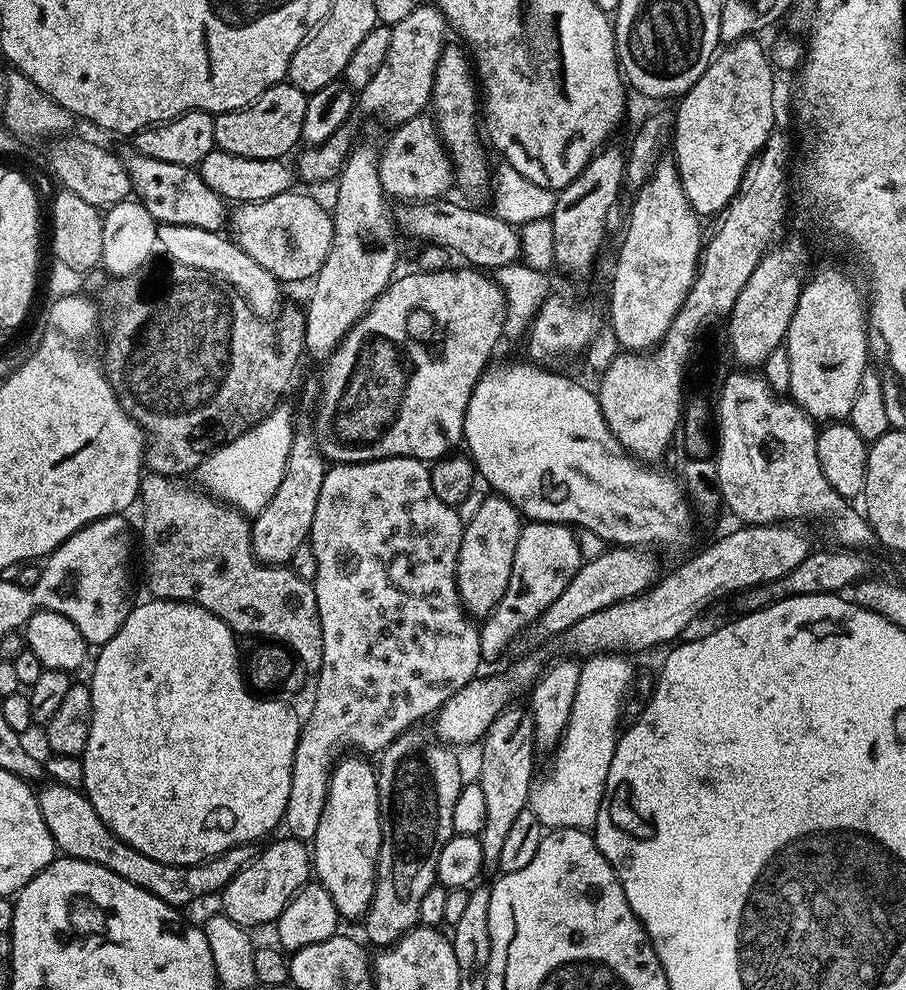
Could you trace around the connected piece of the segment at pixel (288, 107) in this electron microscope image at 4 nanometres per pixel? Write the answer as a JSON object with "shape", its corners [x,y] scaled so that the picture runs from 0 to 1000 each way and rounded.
{"shape":[[[310,83],[298,87],[279,105],[257,113],[244,113],[236,120],[238,148],[246,154],[263,156],[267,160],[308,162],[326,145],[332,144],[333,119],[338,115],[340,97],[322,85]]]}

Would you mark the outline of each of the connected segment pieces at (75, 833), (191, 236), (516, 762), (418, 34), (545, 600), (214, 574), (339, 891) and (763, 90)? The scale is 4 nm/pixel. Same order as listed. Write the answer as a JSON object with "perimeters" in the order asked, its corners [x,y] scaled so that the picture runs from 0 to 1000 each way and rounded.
{"perimeters":[[[[61,790],[53,792],[46,798],[43,797],[41,808],[52,837],[55,838],[63,858],[70,864],[113,874],[190,916],[202,917],[201,915],[227,903],[237,904],[245,901],[246,897],[257,889],[258,883],[265,881],[281,865],[283,859],[279,854],[265,854],[222,873],[196,874],[174,871],[173,868],[162,867],[161,864],[129,846],[108,825],[108,820],[104,818],[103,812],[92,799],[71,795]]],[[[177,226],[172,231],[172,246],[190,267],[200,267],[228,275],[231,279],[255,289],[264,295],[267,302],[278,311],[281,319],[304,321],[311,314],[309,307],[309,291],[311,284],[302,281],[298,273],[285,269],[276,257],[268,255],[259,242],[243,234],[223,232],[219,228],[192,228],[191,226]]],[[[563,713],[542,731],[531,754],[530,785],[528,791],[536,807],[536,830],[529,845],[534,869],[533,878],[546,882],[551,878],[555,848],[564,831],[582,817],[589,794],[591,743],[586,720]]],[[[468,2],[448,14],[444,22],[432,25],[432,30],[430,51],[417,75],[408,79],[403,89],[396,90],[395,109],[406,117],[421,117],[428,127],[436,127],[465,116],[476,106],[479,71],[483,67],[483,59],[492,43],[490,35],[497,32],[497,25],[485,8]]],[[[597,525],[579,528],[575,532],[558,598],[554,600],[550,612],[545,612],[542,620],[533,623],[529,631],[531,668],[550,666],[579,634],[592,628],[603,612],[607,612],[607,608],[611,608],[611,604],[625,596],[642,569],[640,549],[635,539],[628,530],[604,529]]],[[[163,479],[155,486],[155,500],[152,502],[153,512],[159,512],[159,526],[155,529],[155,547],[152,543],[152,554],[159,557],[159,582],[163,585],[163,594],[169,603],[173,606],[205,606],[210,610],[217,610],[232,620],[236,620],[245,628],[249,628],[257,639],[266,640],[270,638],[274,642],[297,642],[300,648],[309,653],[317,653],[325,660],[328,668],[343,681],[352,680],[355,673],[355,628],[351,620],[351,608],[349,607],[348,593],[341,587],[334,586],[321,573],[308,570],[286,569],[278,555],[278,531],[275,522],[256,512],[248,509],[245,505],[240,505],[237,501],[231,499],[224,492],[215,488],[206,489],[206,484],[192,481],[173,481]]],[[[393,762],[381,763],[368,776],[366,785],[362,791],[360,814],[355,818],[355,826],[351,826],[351,838],[342,851],[348,888],[364,903],[364,907],[369,907],[369,915],[381,930],[396,930],[406,922],[406,916],[413,907],[415,876],[422,851],[419,799],[415,789],[417,780],[412,773],[409,776],[404,769],[396,766],[402,767]]],[[[838,39],[811,40],[791,52],[775,79],[749,98],[751,106],[744,112],[740,154],[746,163],[753,192],[774,220],[798,214],[810,200],[823,168],[858,128],[857,105],[852,102],[854,70],[844,45],[842,48],[834,40]]]]}

